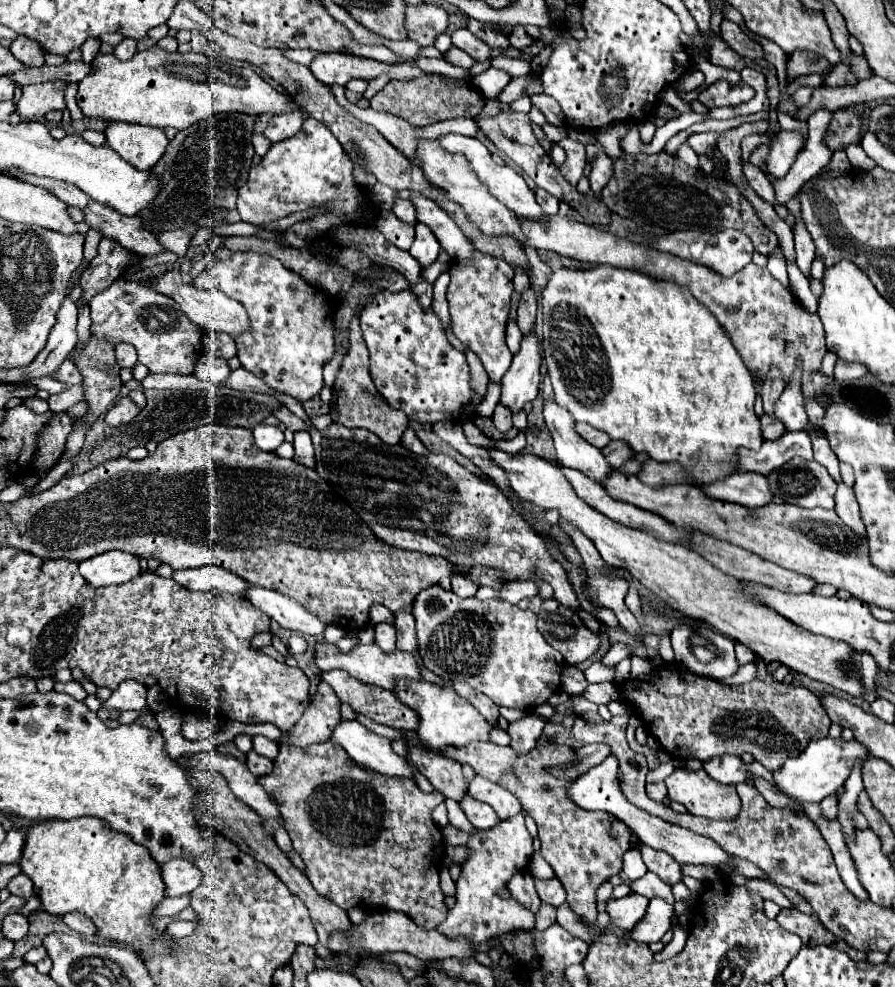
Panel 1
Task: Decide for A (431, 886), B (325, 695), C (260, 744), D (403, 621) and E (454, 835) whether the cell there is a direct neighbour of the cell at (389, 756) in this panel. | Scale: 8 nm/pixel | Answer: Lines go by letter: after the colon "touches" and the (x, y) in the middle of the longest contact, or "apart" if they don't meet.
A: touches (377, 772)
B: touches (334, 729)
C: apart
D: apart
E: apart

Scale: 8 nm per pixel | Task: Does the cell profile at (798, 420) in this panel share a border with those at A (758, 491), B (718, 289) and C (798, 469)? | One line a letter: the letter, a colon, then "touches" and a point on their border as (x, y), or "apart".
A: apart
B: touches (801, 378)
C: apart

